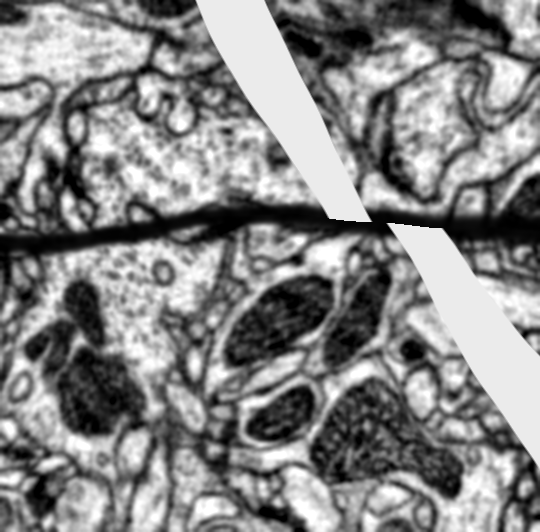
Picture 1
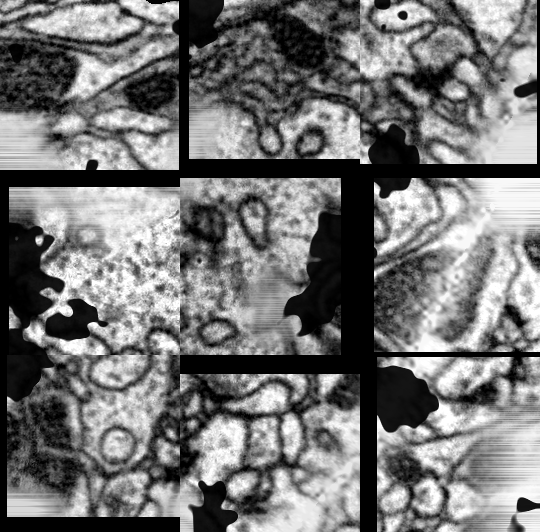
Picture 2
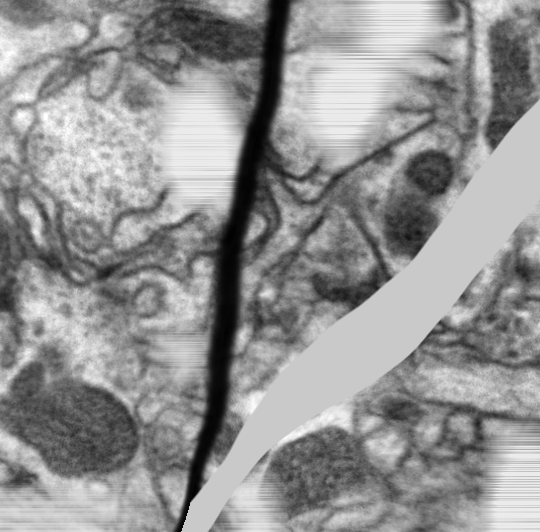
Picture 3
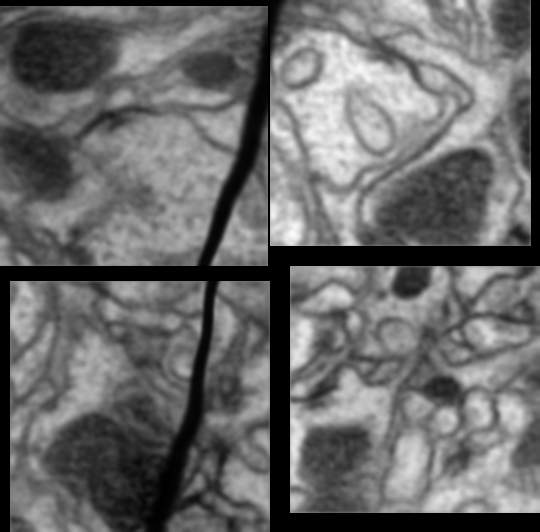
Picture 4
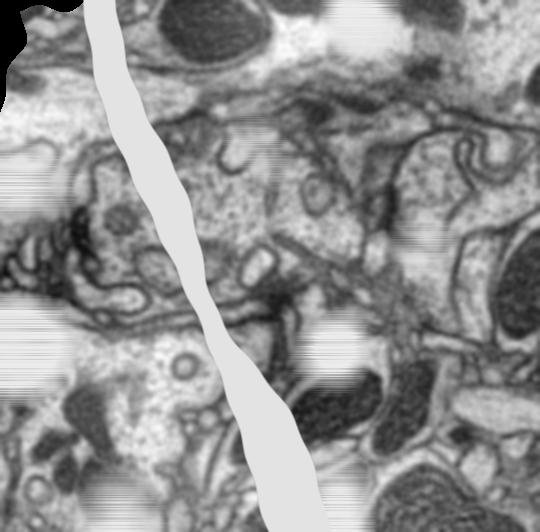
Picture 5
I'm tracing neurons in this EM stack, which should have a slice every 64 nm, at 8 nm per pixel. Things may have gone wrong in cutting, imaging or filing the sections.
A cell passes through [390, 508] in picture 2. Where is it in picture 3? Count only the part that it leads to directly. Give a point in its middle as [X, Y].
[427, 434]

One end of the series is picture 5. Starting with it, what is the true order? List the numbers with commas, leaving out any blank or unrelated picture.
5, 1, 3, 4, 2

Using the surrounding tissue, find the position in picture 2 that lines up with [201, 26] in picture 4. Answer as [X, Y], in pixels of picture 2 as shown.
[149, 53]

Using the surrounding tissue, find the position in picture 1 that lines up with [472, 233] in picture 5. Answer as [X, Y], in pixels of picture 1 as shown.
[468, 180]

